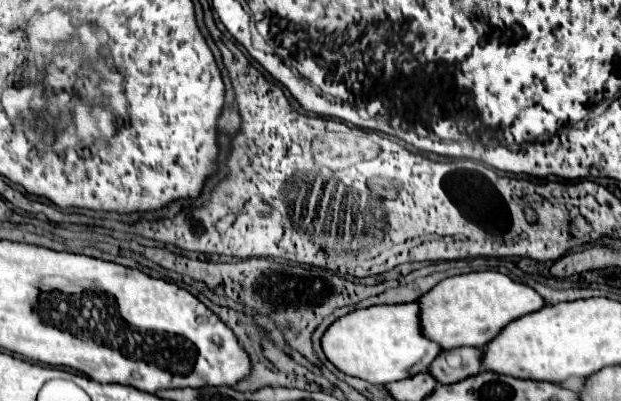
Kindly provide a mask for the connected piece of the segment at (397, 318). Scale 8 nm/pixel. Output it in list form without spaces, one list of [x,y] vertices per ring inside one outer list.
[[[418,302],[354,310],[326,330],[322,348],[338,370],[358,376],[370,384],[390,384],[420,372],[428,372],[434,358],[442,352],[442,346],[426,338],[422,332]]]

